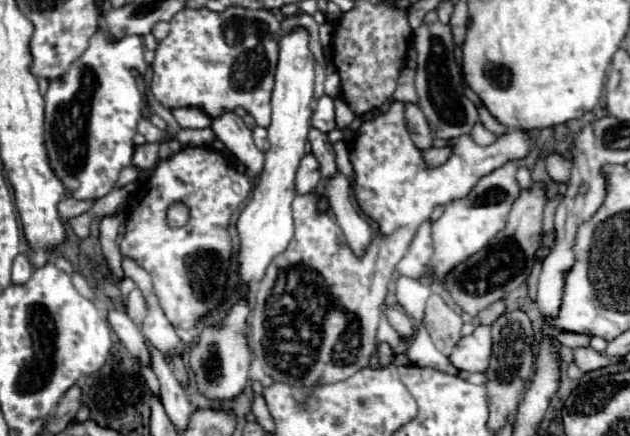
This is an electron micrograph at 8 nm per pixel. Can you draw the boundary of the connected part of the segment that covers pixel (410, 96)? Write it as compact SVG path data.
M403 68L399 82L397 82L397 90L395 94L380 107L381 112L386 112L389 106L396 101L407 102L407 104L417 104L417 92L415 92L415 72L411 68Z

